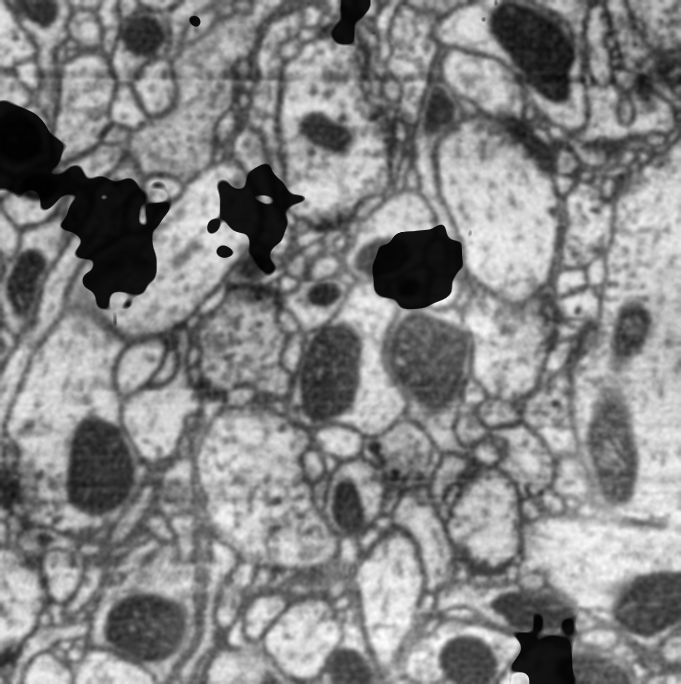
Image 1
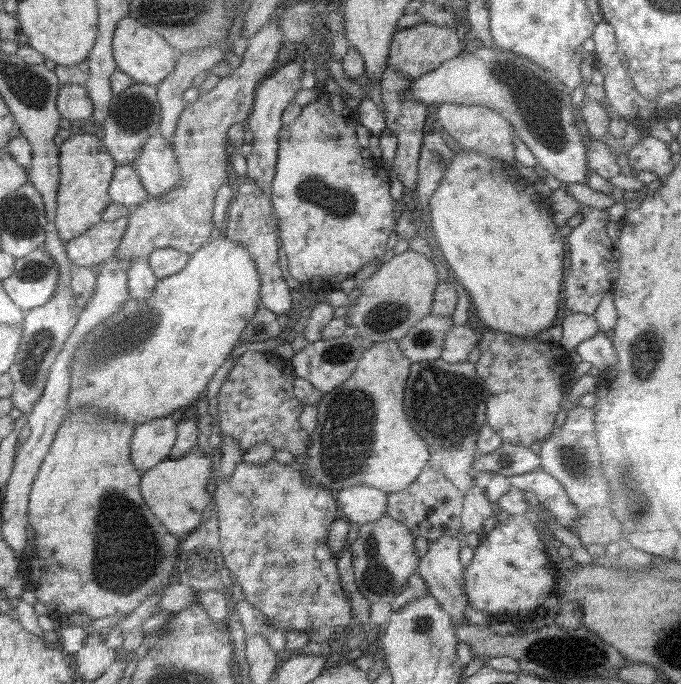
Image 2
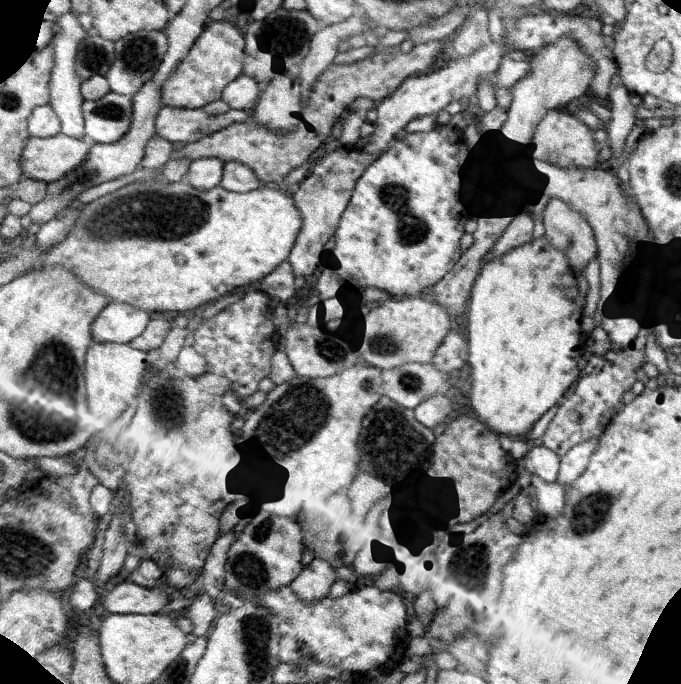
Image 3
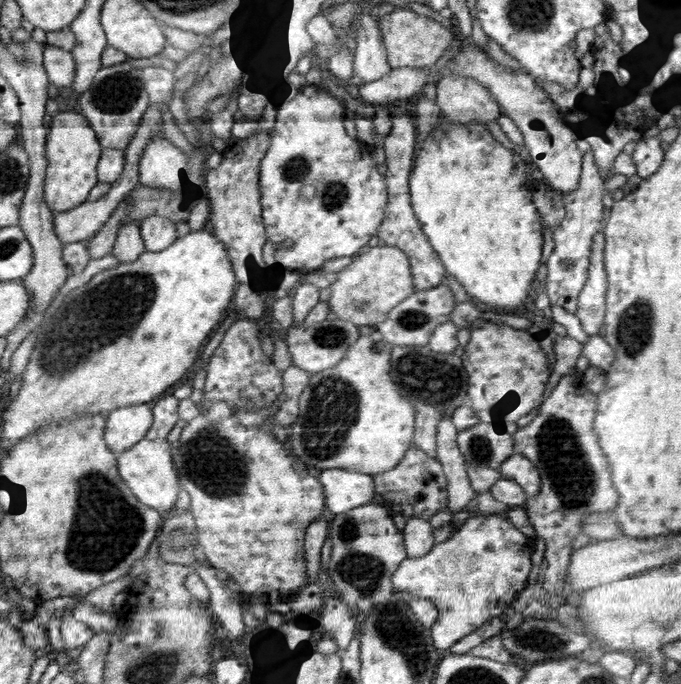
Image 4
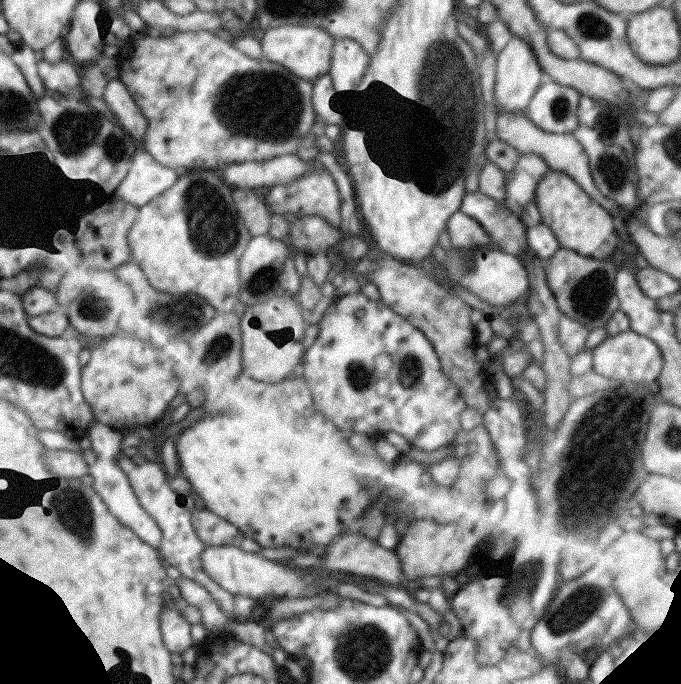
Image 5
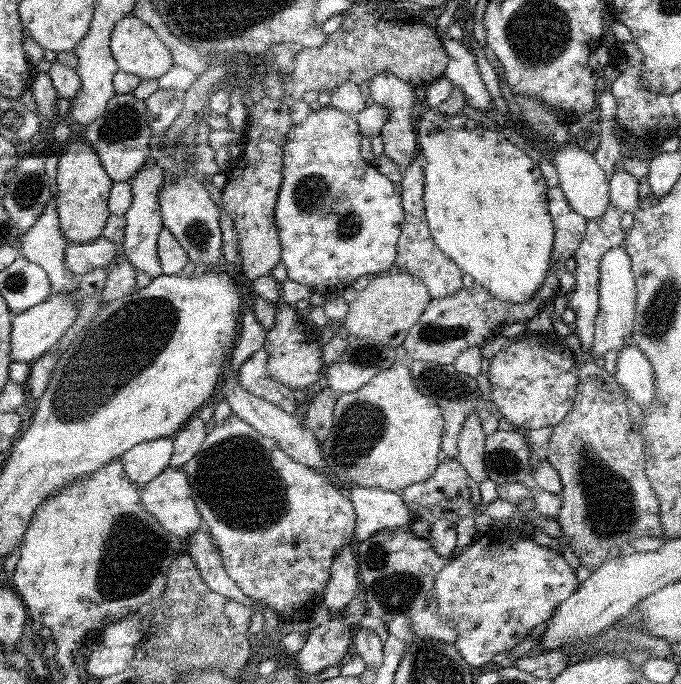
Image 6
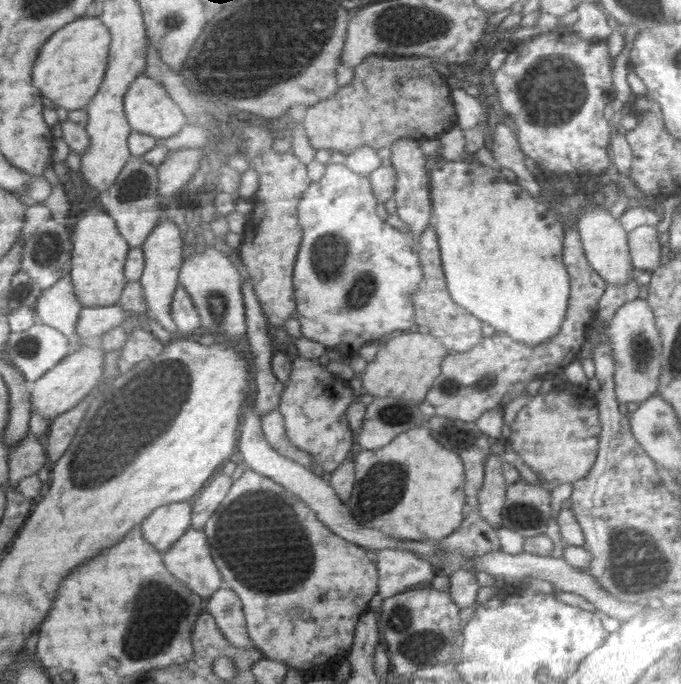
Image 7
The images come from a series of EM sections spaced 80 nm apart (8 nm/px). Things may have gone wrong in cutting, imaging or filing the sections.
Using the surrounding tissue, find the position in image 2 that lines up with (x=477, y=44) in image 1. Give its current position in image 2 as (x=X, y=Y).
(x=468, y=94)

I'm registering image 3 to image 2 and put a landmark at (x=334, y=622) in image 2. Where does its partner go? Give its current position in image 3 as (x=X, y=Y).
(x=187, y=575)

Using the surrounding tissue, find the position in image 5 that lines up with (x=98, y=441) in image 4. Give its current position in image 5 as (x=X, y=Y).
(x=359, y=39)

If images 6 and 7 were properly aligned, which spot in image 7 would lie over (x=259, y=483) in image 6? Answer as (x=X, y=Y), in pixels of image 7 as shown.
(x=280, y=542)

